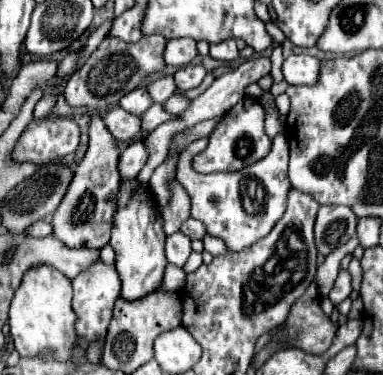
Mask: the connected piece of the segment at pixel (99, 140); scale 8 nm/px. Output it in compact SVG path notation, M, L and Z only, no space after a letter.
M92 117L90 121L90 147L76 167L74 179L68 187L66 197L62 199L58 211L52 219L52 235L62 241L66 247L92 247L102 249L110 241L110 229L112 229L112 215L116 211L116 193L118 193L118 139L106 131L106 125L100 117Z

